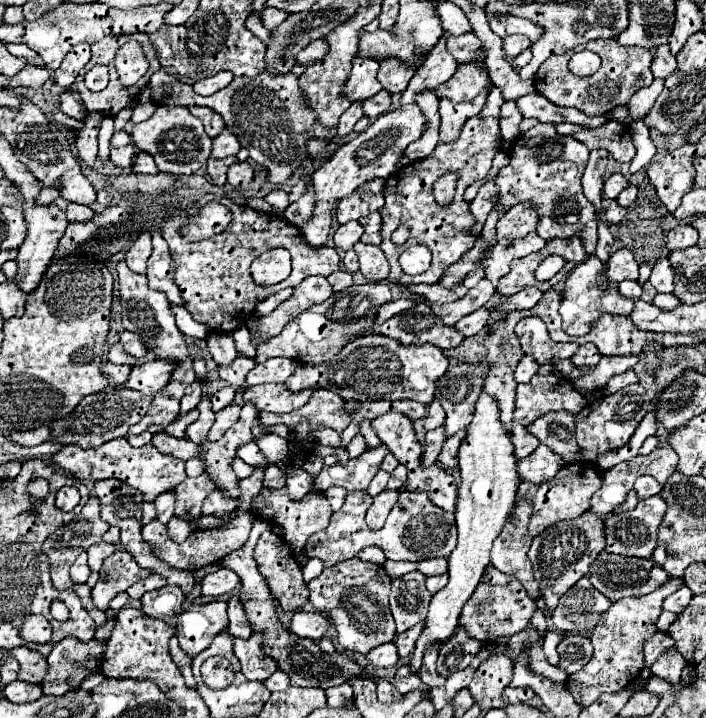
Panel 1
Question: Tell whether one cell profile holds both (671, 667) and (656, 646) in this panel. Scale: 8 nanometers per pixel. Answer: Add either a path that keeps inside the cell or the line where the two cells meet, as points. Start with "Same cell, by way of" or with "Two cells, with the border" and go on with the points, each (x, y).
Two cells, with the border (650, 668), (651, 665), (653, 665), (653, 663), (658, 662), (658, 660), (662, 658), (664, 654), (669, 653), (670, 650), (677, 649)

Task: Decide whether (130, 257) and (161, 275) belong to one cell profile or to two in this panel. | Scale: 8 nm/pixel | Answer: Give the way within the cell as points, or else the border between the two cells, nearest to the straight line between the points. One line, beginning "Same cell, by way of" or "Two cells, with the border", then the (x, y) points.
Two cells, with the border (145, 274), (147, 270), (147, 263), (152, 253), (152, 235), (150, 234), (149, 229)

